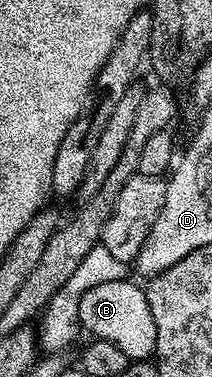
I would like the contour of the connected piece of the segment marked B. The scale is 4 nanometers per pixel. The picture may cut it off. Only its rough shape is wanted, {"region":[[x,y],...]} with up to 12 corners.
{"region":[[125,277],[94,285],[81,328],[129,361],[153,354],[145,288]]}

